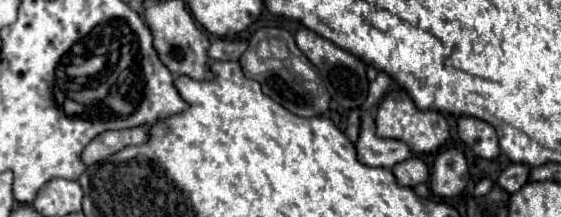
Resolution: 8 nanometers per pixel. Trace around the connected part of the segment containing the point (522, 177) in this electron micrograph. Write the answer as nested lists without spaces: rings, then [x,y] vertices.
[[[510,164],[506,170],[502,170],[502,174],[498,176],[498,186],[508,192],[514,194],[516,190],[520,190],[524,184],[528,182],[528,166],[524,164]]]

